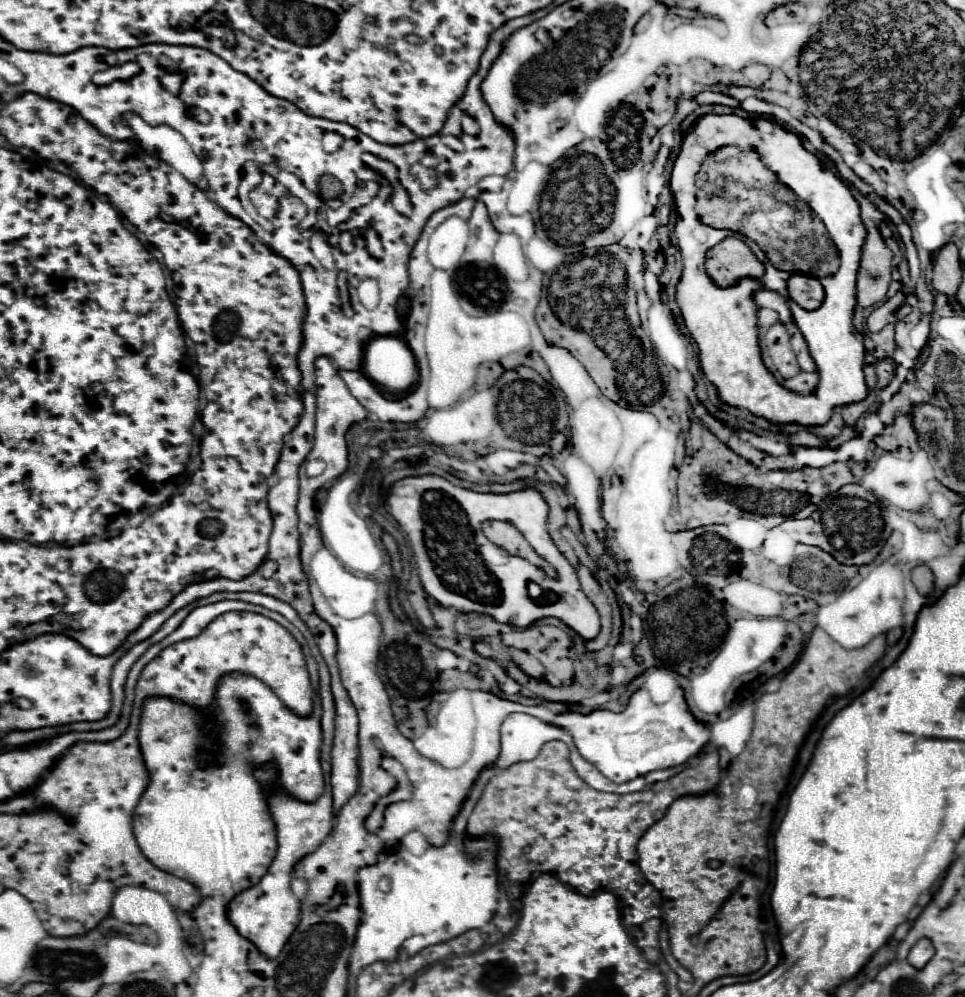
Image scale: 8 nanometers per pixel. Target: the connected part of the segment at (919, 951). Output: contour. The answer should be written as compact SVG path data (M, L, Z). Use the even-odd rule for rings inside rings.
M922 938L922 940L918 940L918 942L912 946L912 950L910 950L910 954L908 954L908 964L914 966L916 970L922 970L932 956L934 956L934 946L932 946L932 942L930 942L928 938Z

